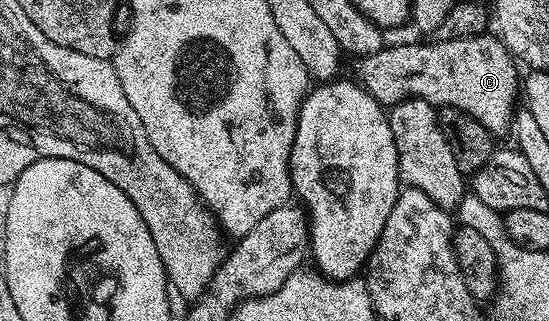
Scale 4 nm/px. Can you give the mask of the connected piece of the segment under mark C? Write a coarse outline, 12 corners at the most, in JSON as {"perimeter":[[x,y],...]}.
{"perimeter":[[500,36],[389,45],[356,62],[381,106],[421,98],[494,135],[519,105]]}

